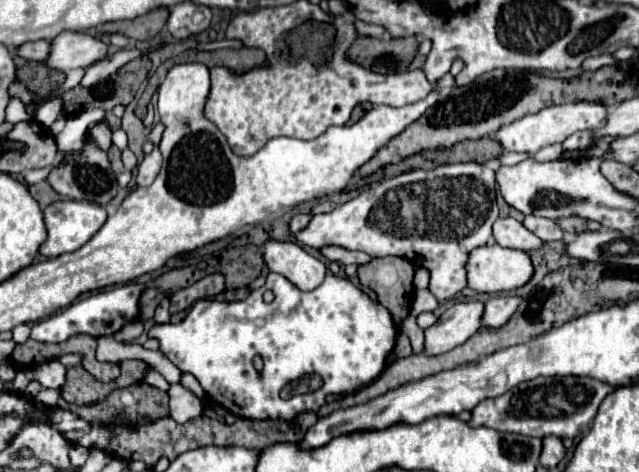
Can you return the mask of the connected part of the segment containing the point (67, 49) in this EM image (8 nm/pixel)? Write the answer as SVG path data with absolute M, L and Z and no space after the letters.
M61 32L51 44L53 50L45 64L61 72L87 68L107 56L107 44L85 32Z

